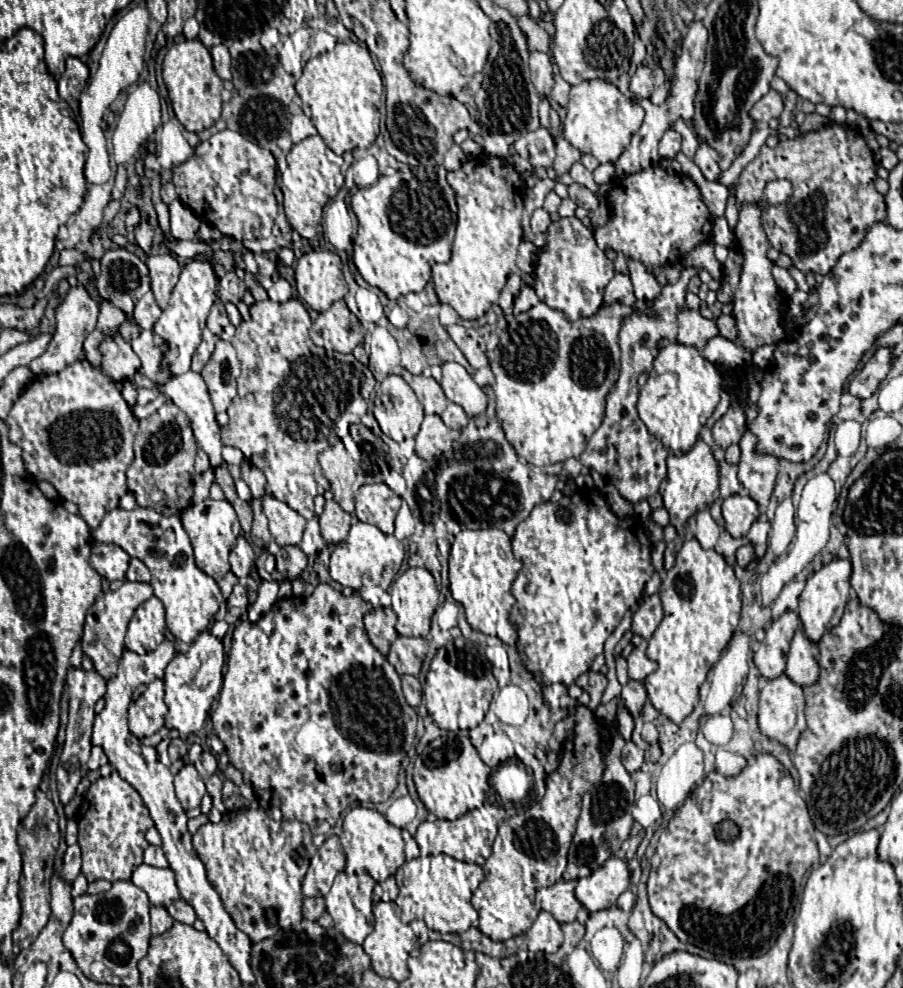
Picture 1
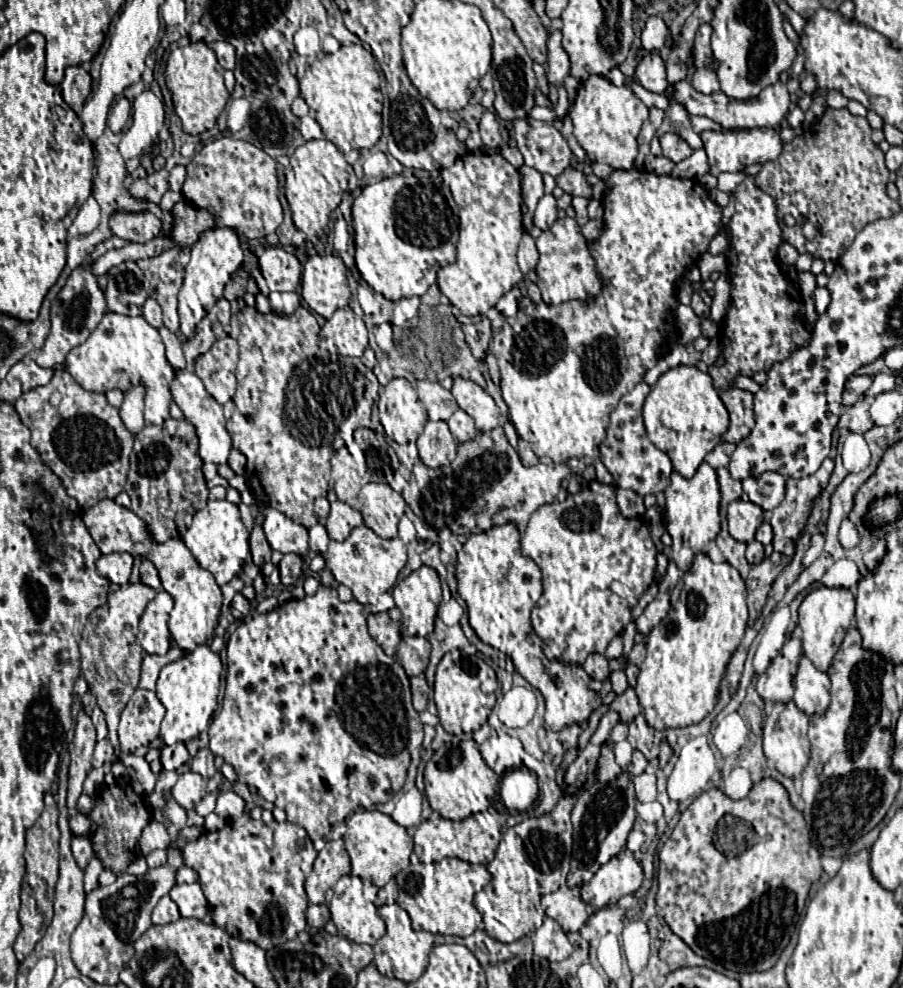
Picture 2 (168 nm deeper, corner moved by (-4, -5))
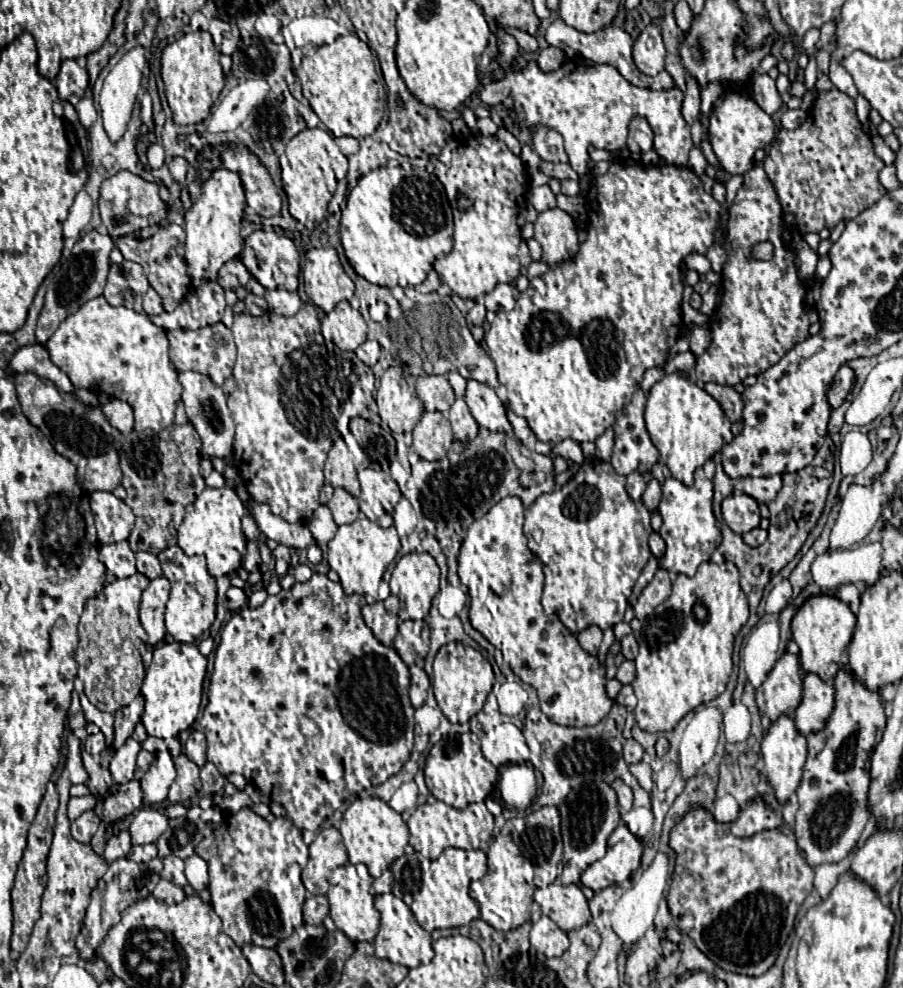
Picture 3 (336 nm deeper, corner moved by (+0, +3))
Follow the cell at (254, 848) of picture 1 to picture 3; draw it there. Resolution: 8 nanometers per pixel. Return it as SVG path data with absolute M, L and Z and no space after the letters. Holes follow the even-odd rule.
M244 807L230 817L230 825L222 825L210 837L204 837L194 847L194 851L208 863L208 889L212 907L222 919L224 933L228 933L236 941L236 945L254 943L262 947L274 947L284 937L290 937L296 927L303 925L302 903L306 889L300 881L300 871L308 861L308 847L302 841L300 829L289 818L277 817L268 823L250 807Z

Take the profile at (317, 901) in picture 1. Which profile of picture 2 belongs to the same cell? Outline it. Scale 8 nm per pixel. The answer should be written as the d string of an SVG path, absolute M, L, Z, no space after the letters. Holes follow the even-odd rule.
M308 905L306 921L310 928L322 929L330 921L330 909L328 905Z

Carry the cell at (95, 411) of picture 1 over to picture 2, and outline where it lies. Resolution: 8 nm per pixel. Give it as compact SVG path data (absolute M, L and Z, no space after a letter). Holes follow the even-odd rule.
M56 369L48 385L30 389L14 403L14 407L22 423L32 431L32 447L40 453L42 461L62 479L68 495L74 497L82 509L90 509L100 499L116 499L116 495L124 491L134 435L124 427L118 409L108 405L104 393L86 391L70 377L66 369Z

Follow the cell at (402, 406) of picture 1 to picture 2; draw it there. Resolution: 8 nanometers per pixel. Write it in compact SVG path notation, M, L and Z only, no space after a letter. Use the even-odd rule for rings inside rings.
M404 377L392 379L382 389L378 409L386 437L394 439L398 445L416 443L428 421L426 409L420 403L418 393Z

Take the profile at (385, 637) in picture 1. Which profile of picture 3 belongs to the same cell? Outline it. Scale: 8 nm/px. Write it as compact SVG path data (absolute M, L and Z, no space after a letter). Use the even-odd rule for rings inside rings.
M378 601L374 605L362 607L362 617L372 629L374 637L386 646L392 646L398 633L399 615L386 609L388 601Z

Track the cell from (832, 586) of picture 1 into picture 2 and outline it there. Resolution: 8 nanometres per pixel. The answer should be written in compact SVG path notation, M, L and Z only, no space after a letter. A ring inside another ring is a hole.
M818 587L810 591L800 609L798 609L798 625L802 627L802 649L804 655L816 665L820 671L828 671L832 665L834 655L838 653L844 635L854 623L854 597L848 589L830 589L830 587Z

